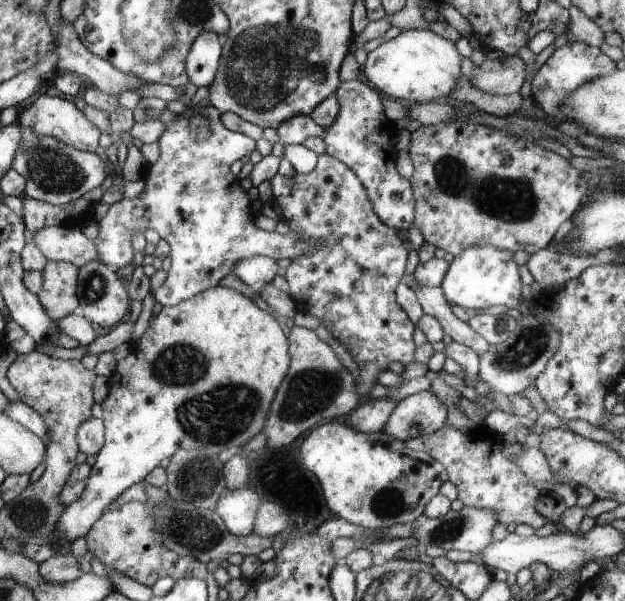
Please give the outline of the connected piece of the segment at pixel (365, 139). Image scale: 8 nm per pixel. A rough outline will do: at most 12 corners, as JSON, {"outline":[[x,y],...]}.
{"outline":[[338,85],[326,153],[361,179],[385,225],[407,232],[415,201],[398,173],[384,97]]}

